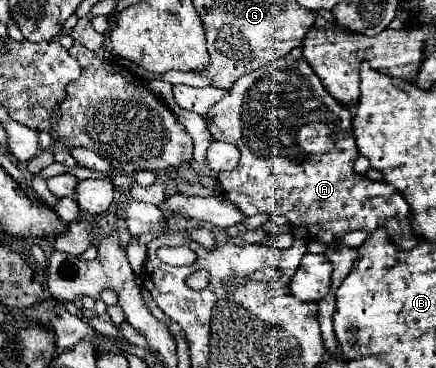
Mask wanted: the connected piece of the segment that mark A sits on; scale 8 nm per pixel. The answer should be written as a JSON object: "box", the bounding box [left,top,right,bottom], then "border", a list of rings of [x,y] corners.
{"box":[205,55,417,249],"border":[[[285,55],[239,77],[229,89],[229,95],[215,103],[205,115],[205,123],[213,139],[227,141],[241,153],[239,165],[233,171],[217,175],[223,197],[245,215],[283,215],[291,225],[311,229],[313,239],[325,245],[341,239],[349,231],[361,229],[373,233],[373,229],[383,227],[387,229],[391,243],[399,245],[397,249],[413,249],[413,245],[417,245],[415,239],[401,239],[401,231],[405,235],[413,235],[409,225],[409,205],[405,199],[389,183],[369,181],[353,171],[357,145],[353,141],[351,121],[353,111],[337,103],[325,91],[319,77],[303,57],[295,59],[293,55]]]}

